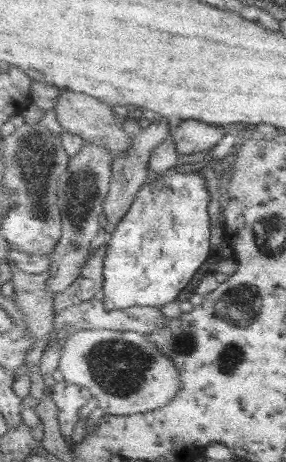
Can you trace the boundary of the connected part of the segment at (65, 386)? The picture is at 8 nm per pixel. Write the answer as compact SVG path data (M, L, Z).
M66 380L54 385L53 400L55 400L59 409L57 418L59 418L59 424L61 424L60 431L63 437L70 439L70 436L73 435L75 425L79 421L79 413L81 413L79 410L83 409L93 397L91 391Z

